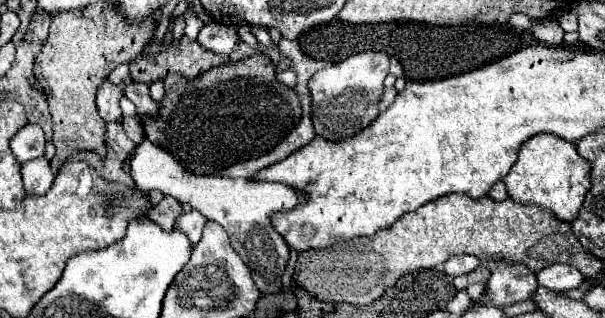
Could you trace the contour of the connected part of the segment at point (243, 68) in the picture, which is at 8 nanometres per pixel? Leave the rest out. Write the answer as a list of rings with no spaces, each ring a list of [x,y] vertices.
[[[242,44],[240,50],[230,56],[234,62],[208,70],[206,74],[200,74],[192,82],[188,82],[180,74],[166,76],[164,78],[166,96],[160,102],[160,116],[156,120],[142,118],[146,138],[156,146],[164,148],[166,152],[170,152],[192,174],[250,178],[258,174],[258,170],[264,170],[268,164],[274,164],[276,160],[284,160],[294,150],[300,150],[308,144],[308,138],[288,138],[290,130],[298,124],[302,114],[296,92],[276,82],[274,78],[276,66],[272,66],[268,56],[264,56],[262,52],[250,56],[246,54],[248,48],[250,48],[248,44]]]

